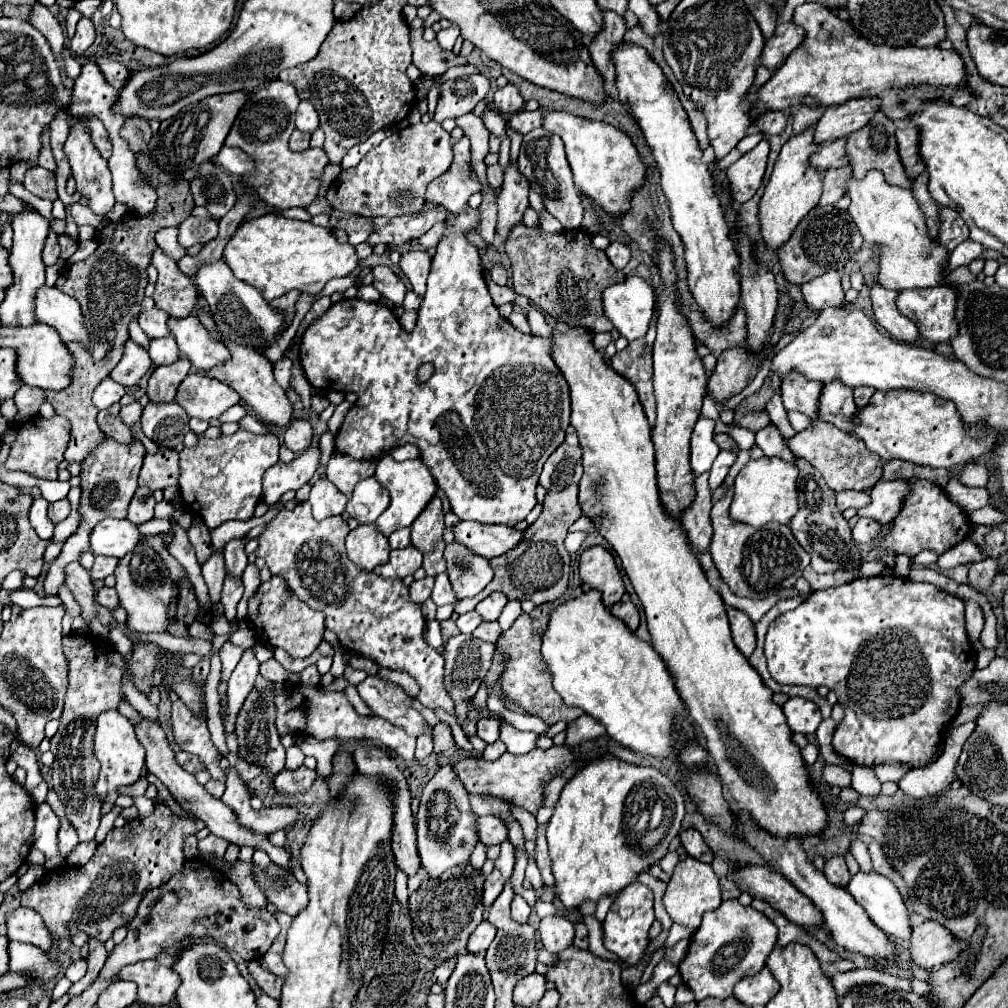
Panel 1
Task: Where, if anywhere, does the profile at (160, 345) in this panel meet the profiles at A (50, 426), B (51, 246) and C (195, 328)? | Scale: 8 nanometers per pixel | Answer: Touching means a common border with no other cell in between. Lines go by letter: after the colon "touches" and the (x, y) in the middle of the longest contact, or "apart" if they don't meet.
A: apart
B: apart
C: touches (175, 342)

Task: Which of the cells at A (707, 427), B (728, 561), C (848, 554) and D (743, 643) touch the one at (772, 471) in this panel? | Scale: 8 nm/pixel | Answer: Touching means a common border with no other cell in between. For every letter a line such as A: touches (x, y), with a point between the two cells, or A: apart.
A: apart
B: touches (747, 523)
C: touches (797, 491)
D: apart

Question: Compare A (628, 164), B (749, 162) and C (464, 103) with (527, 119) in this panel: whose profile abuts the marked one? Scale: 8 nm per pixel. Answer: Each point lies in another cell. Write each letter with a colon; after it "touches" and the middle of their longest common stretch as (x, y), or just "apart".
A: touches (542, 118)
B: apart
C: apart

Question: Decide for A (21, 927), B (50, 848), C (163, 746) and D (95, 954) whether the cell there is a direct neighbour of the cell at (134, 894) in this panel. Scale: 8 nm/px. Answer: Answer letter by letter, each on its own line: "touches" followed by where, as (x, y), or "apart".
A: touches (41, 920)
B: touches (55, 867)
C: touches (197, 817)
D: touches (96, 939)

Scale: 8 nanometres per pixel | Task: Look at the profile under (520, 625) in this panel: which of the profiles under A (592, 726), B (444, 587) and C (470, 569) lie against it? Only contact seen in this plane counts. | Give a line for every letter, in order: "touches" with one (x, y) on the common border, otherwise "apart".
A: touches (576, 718)
B: apart
C: apart

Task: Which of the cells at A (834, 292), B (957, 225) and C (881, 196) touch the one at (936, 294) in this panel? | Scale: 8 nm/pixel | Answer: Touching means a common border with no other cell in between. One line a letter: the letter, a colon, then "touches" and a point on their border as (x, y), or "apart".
A: apart
B: apart
C: touches (924, 286)

